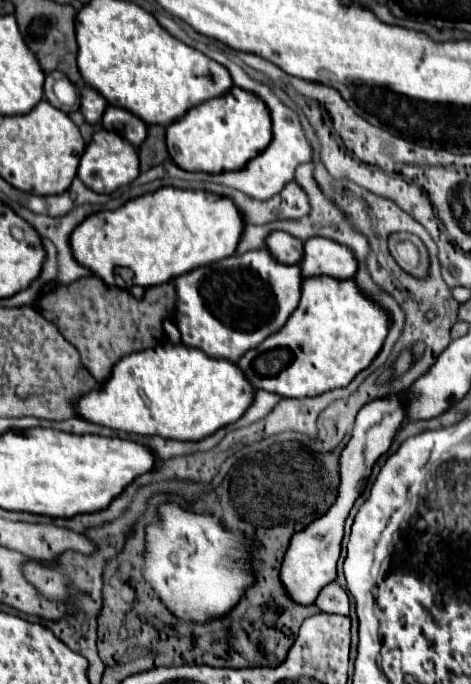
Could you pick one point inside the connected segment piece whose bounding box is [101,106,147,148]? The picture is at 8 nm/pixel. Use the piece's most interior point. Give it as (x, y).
(126, 124)

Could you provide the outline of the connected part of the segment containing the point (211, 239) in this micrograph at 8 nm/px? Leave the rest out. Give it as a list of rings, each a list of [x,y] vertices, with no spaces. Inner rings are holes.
[[[173,186],[159,188],[151,194],[143,194],[135,200],[129,200],[117,210],[105,210],[91,214],[85,218],[71,234],[71,248],[77,262],[87,266],[95,276],[103,276],[107,284],[119,286],[119,288],[131,288],[131,286],[157,286],[165,284],[167,280],[173,280],[185,272],[191,272],[193,268],[201,268],[201,264],[211,264],[213,260],[223,260],[225,256],[233,256],[237,250],[237,244],[241,240],[245,228],[243,214],[233,204],[233,200],[225,196],[217,196],[213,192],[205,190],[181,190]],[[117,266],[127,266],[133,270],[133,280],[121,280],[117,274]]]

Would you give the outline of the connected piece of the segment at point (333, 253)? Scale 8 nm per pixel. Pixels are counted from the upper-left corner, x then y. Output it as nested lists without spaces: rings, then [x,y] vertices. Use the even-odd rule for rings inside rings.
[[[313,236],[305,242],[305,256],[301,260],[301,268],[305,278],[319,274],[353,278],[357,274],[357,258],[349,246],[323,236]]]

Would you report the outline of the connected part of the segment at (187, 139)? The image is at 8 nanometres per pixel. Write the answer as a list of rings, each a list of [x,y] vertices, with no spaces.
[[[233,86],[227,94],[193,106],[181,120],[167,128],[167,150],[179,168],[195,172],[241,170],[271,142],[271,116],[265,102],[243,88]]]

